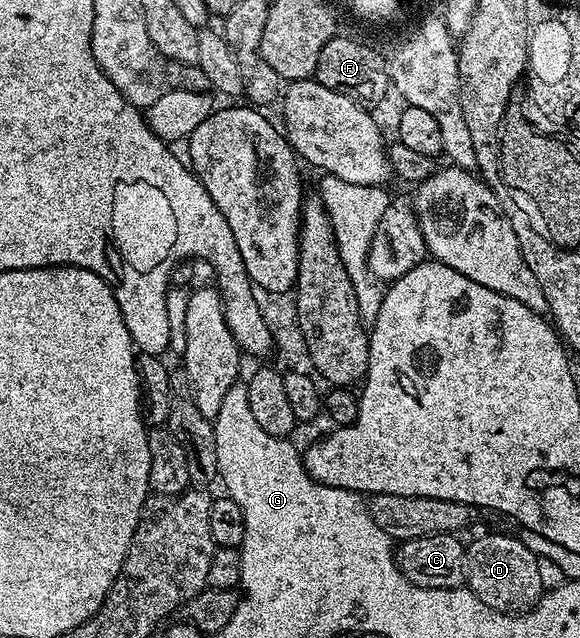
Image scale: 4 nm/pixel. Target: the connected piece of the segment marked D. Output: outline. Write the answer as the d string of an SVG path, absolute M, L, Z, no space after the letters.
M492 532L489 536L476 536L472 541L467 541L464 549L464 579L471 595L482 598L486 606L499 612L519 614L531 609L545 591L542 578L538 575L538 559L534 553L521 542L519 535L503 536L500 532Z

